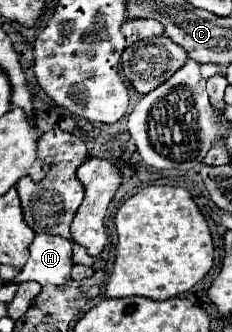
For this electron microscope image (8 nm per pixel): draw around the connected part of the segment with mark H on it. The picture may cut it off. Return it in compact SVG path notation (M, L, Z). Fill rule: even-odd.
M36 234L30 244L30 260L18 274L18 284L34 280L42 286L64 284L72 270L72 242L60 236Z

